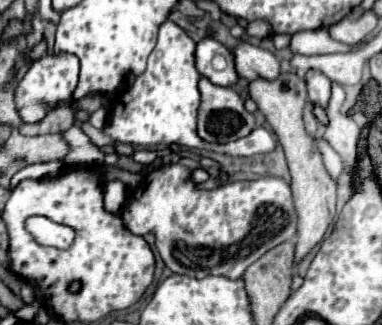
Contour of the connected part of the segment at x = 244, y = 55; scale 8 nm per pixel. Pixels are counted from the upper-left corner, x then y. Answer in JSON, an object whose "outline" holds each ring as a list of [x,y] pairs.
{"outline":[[[240,40],[232,48],[232,54],[234,54],[238,76],[242,76],[246,80],[256,80],[256,78],[274,80],[280,74],[278,58],[260,46]]]}

